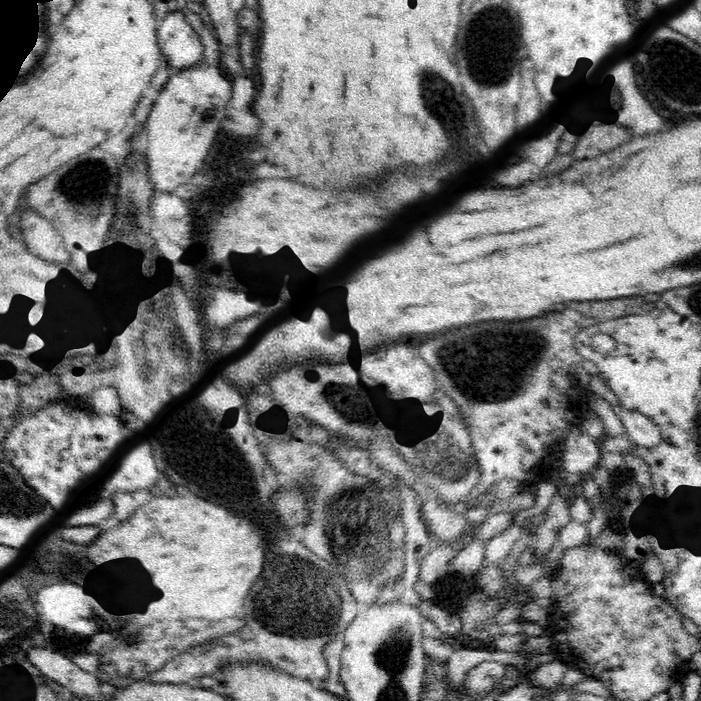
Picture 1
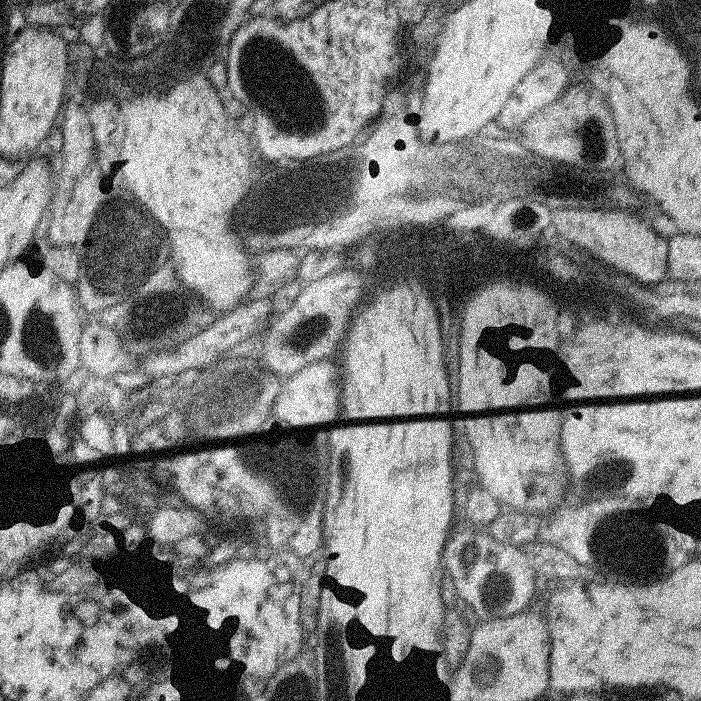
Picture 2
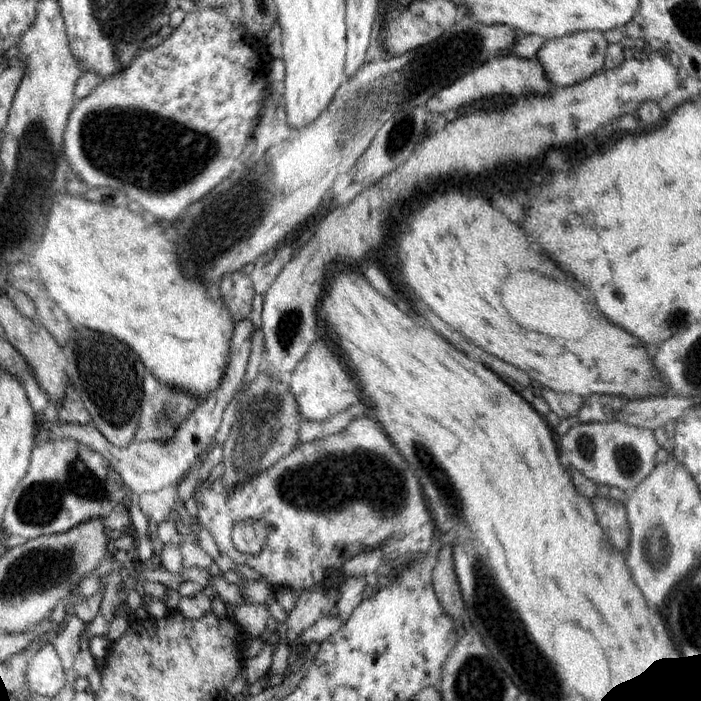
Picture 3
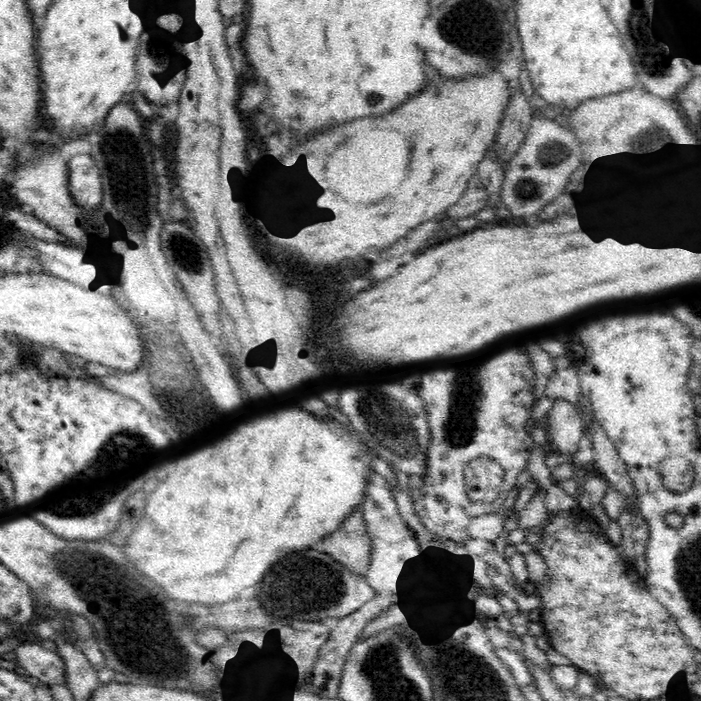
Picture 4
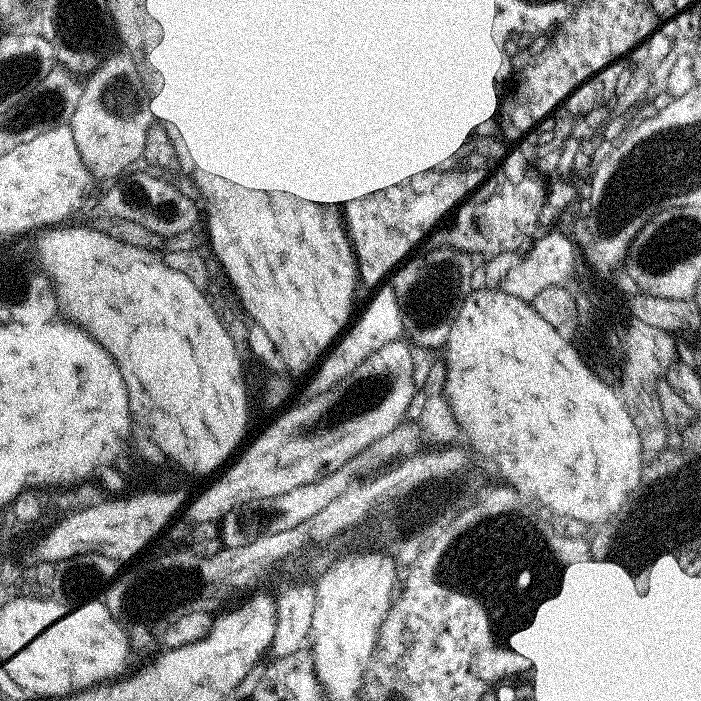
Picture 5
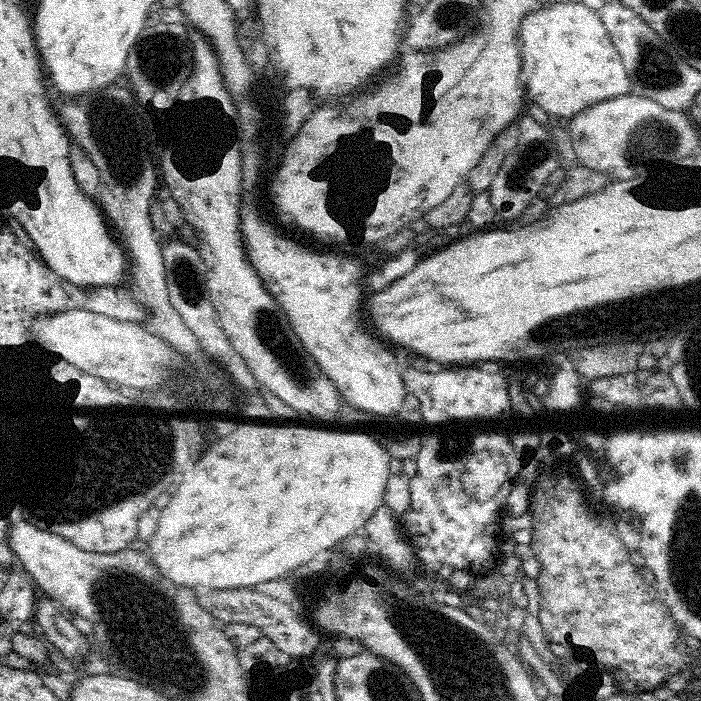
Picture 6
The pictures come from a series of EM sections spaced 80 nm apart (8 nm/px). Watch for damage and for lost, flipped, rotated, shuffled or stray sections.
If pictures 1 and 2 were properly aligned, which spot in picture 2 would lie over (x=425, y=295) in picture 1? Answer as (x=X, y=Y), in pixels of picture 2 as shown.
(x=362, y=442)

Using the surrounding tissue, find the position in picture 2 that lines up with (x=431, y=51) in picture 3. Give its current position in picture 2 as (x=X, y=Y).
(x=579, y=173)

